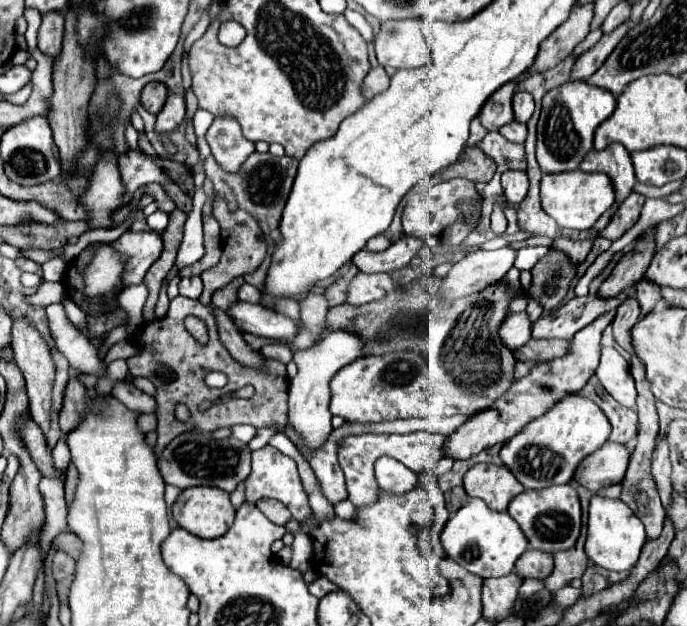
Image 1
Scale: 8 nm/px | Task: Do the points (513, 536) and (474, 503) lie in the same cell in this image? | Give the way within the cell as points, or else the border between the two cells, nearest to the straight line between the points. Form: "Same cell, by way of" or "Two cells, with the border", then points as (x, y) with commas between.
Same cell, by way of (492, 525)

